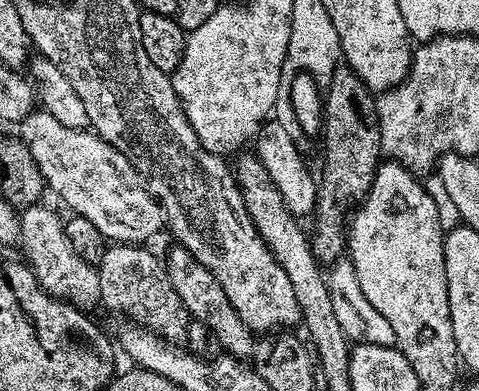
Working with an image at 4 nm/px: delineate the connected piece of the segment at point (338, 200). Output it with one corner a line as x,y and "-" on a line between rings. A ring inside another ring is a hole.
347,64
337,66
322,94
324,171
316,188
316,231
310,241
316,261
331,264
346,254
346,223
355,207
364,201
374,184
376,167
382,161
380,118
376,115
374,92

